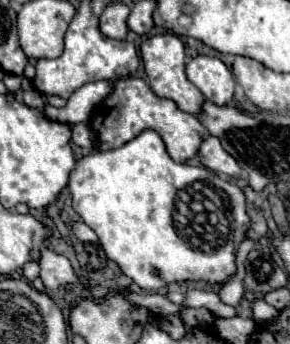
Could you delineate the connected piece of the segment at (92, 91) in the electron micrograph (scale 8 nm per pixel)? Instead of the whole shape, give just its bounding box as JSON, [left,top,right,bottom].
[43,81,111,125]

